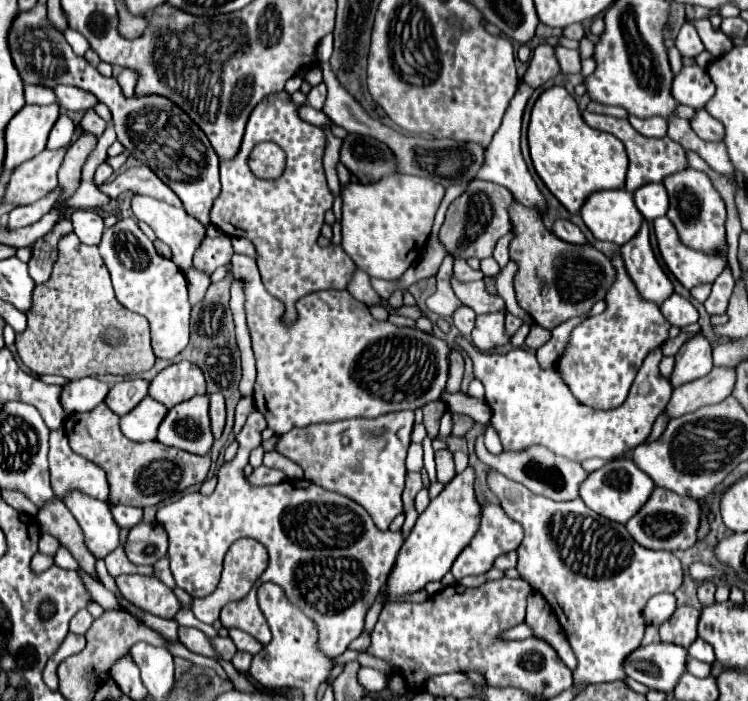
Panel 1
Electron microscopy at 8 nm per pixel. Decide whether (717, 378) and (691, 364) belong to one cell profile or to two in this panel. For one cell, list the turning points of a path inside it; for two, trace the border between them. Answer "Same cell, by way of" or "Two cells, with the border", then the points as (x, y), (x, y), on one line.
Two cells, with the border (673, 388), (681, 387), (686, 383), (691, 383), (696, 379), (700, 379), (700, 377), (704, 377), (704, 375), (708, 375), (713, 366)

